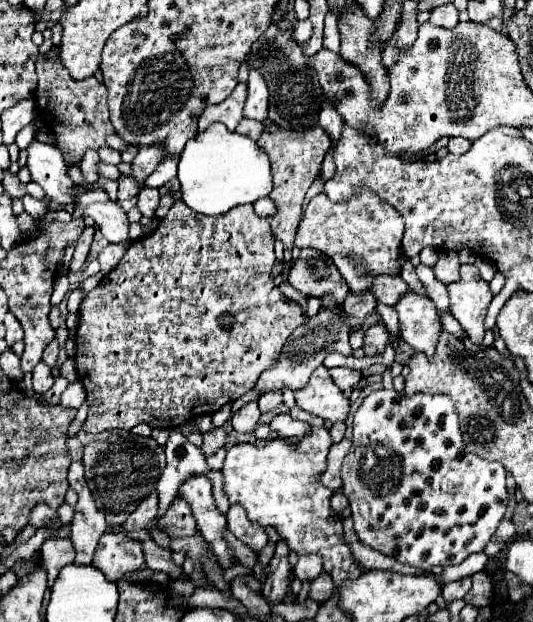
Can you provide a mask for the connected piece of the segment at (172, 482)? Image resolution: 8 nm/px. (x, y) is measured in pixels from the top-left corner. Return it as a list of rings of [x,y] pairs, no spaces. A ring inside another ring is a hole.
[[[177,429],[171,431],[169,441],[167,441],[167,445],[165,445],[165,455],[167,455],[167,467],[165,467],[161,479],[159,479],[159,485],[157,485],[157,493],[159,493],[159,513],[157,513],[157,519],[155,519],[151,525],[147,525],[147,529],[153,529],[153,527],[157,525],[157,521],[163,517],[163,513],[167,513],[167,509],[169,509],[171,503],[173,503],[173,499],[179,495],[181,485],[183,485],[189,477],[197,477],[197,475],[205,475],[205,477],[208,477],[211,480],[213,484],[213,497],[215,501],[217,501],[221,513],[225,513],[225,511],[229,509],[231,503],[227,501],[227,495],[225,495],[225,492],[223,491],[224,478],[222,473],[211,469],[211,467],[207,465],[205,455],[201,453],[201,449],[195,447],[193,443],[189,443],[187,437],[185,437],[181,431],[177,431]]]

